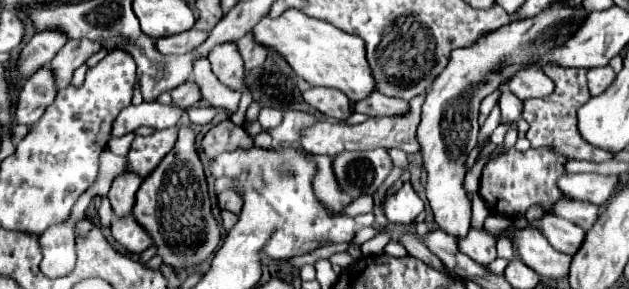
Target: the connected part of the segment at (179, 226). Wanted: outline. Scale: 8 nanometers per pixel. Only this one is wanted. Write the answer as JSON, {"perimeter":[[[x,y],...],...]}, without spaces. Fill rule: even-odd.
{"perimeter":[[[180,127],[174,149],[144,179],[136,193],[134,219],[152,237],[164,265],[172,269],[188,269],[214,257],[222,237],[222,227],[212,213],[206,173],[196,149],[196,135],[194,127]]]}

